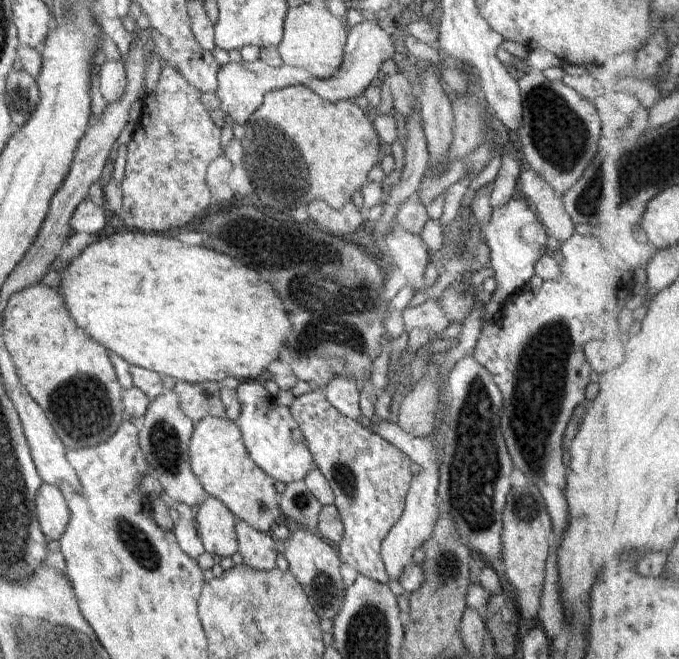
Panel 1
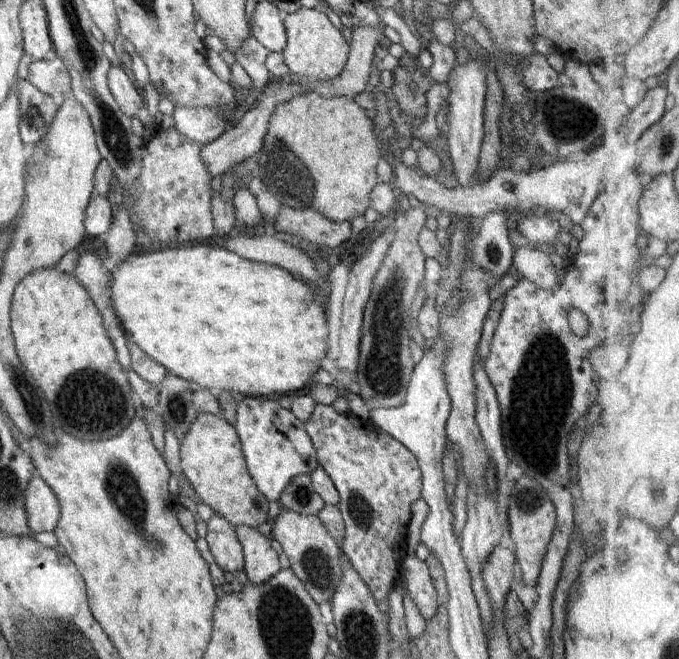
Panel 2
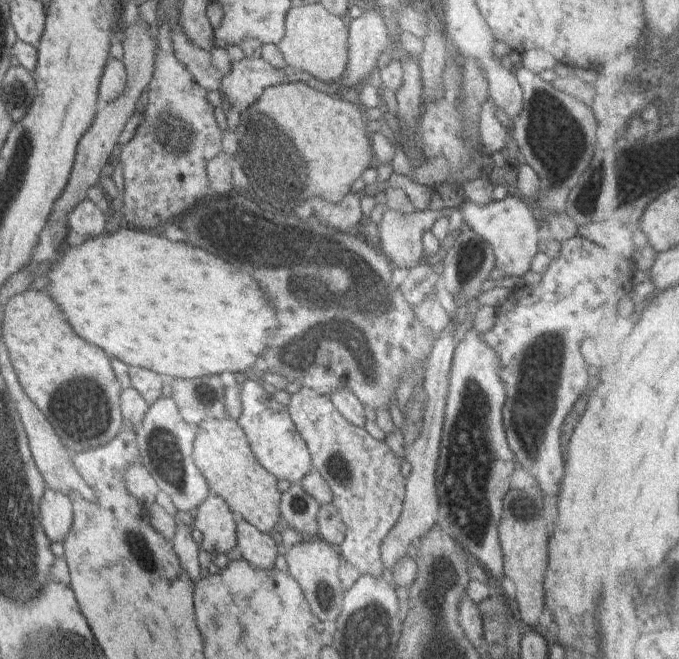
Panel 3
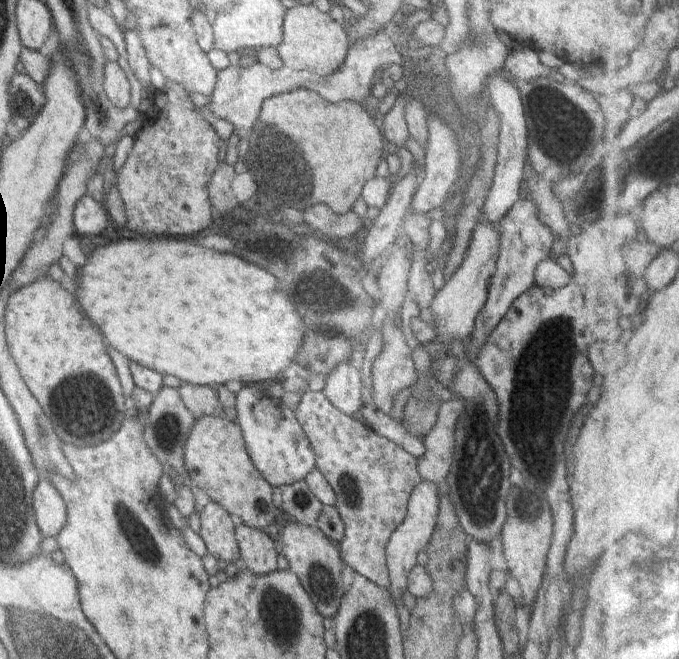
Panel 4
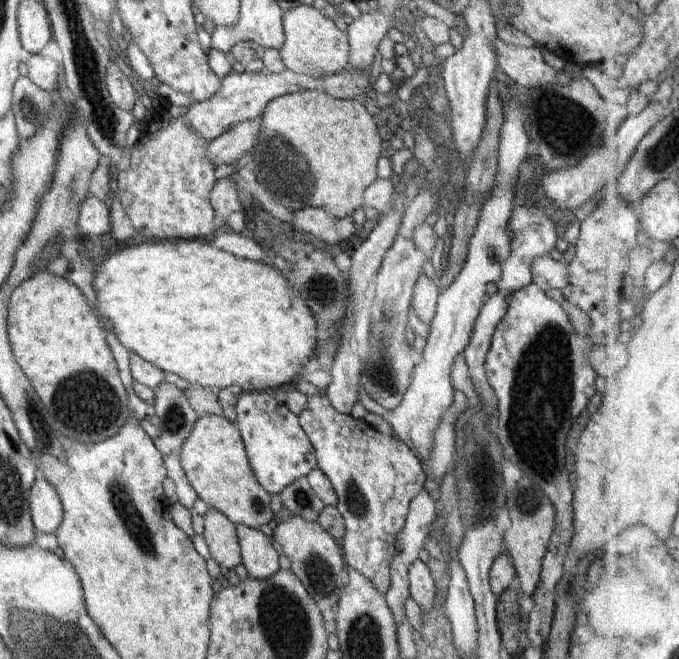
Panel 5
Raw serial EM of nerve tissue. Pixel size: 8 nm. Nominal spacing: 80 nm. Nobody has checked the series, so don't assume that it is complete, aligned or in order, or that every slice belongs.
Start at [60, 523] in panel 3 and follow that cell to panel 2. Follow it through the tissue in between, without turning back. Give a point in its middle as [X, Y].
[42, 508]

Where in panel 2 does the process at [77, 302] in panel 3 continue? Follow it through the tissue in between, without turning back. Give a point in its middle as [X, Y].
[210, 317]

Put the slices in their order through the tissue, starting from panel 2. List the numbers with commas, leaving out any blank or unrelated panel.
2, 5, 4, 1, 3

